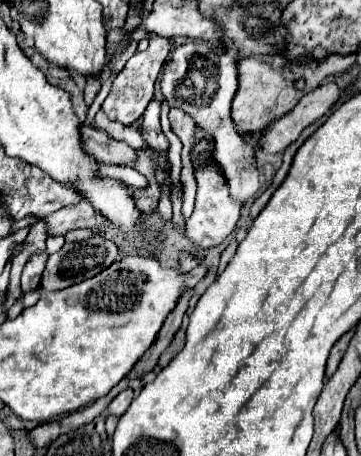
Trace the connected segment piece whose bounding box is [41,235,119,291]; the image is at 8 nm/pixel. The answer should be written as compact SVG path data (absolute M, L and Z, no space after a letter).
M99 235L87 241L65 243L57 253L49 255L41 287L45 291L59 291L89 279L113 263L117 253L117 245Z

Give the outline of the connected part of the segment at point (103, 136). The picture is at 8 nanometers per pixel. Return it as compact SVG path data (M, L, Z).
M91 125L81 127L81 143L87 155L95 157L103 163L115 163L115 165L131 165L133 163L133 149L123 143L109 139L105 131L95 129Z

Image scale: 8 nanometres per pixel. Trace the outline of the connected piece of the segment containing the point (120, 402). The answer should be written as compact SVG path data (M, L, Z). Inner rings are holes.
M125 389L125 391L121 391L121 393L109 403L107 413L115 415L115 417L121 417L121 415L127 411L127 407L131 405L131 401L133 401L133 389Z

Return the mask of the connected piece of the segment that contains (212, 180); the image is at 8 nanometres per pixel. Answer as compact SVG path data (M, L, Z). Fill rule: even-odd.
M209 167L199 169L197 171L195 211L191 215L191 221L187 221L187 237L189 237L189 241L203 247L203 249L211 249L211 247L219 245L235 229L235 225L239 221L239 211L241 211L241 205L231 201L229 187L227 187L227 181L225 181L223 173L217 171L217 169L209 169Z

